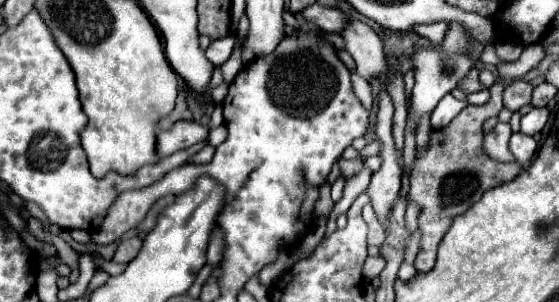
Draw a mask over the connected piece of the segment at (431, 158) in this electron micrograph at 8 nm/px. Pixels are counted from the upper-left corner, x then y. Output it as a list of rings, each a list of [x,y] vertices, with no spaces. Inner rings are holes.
[[[494,84],[490,88],[492,98],[482,104],[482,106],[466,106],[446,128],[440,130],[432,130],[430,134],[430,142],[424,148],[416,148],[416,158],[412,164],[412,172],[410,172],[410,190],[408,190],[408,202],[414,202],[416,206],[420,206],[420,214],[418,214],[418,228],[422,232],[420,236],[420,250],[418,250],[418,258],[416,258],[416,270],[418,272],[430,272],[436,264],[436,250],[440,240],[444,238],[444,234],[448,232],[452,220],[460,214],[464,214],[468,208],[472,208],[486,190],[496,188],[504,182],[510,182],[518,176],[518,172],[522,170],[522,166],[518,162],[496,162],[492,160],[486,152],[484,152],[484,132],[482,132],[482,124],[492,118],[498,116],[498,112],[504,108],[502,106],[502,84]]]

